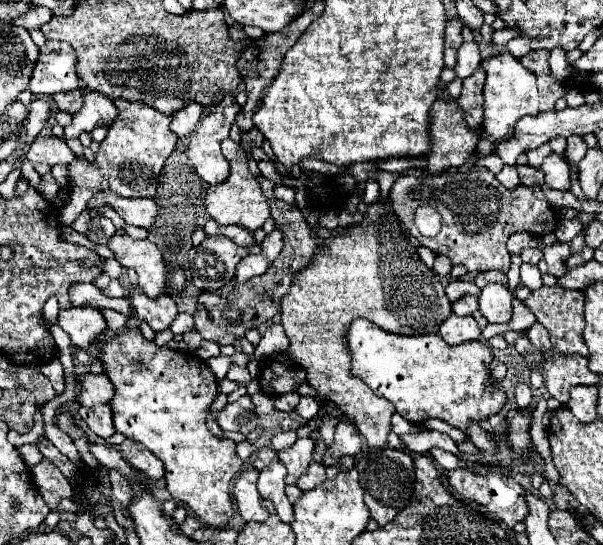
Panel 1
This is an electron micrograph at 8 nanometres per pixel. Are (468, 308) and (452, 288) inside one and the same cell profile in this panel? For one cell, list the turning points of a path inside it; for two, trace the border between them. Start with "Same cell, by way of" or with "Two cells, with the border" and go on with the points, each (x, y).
Two cells, with the border (452, 304), (455, 303), (455, 301), (458, 301), (459, 299), (462, 299), (466, 296), (478, 297)

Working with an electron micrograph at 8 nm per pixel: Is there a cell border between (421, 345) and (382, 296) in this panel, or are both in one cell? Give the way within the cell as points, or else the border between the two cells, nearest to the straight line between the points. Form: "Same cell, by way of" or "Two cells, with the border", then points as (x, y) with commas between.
Two cells, with the border (344, 336), (344, 334), (347, 334), (351, 321), (357, 317), (364, 317), (391, 333), (408, 336), (429, 333), (438, 334)

